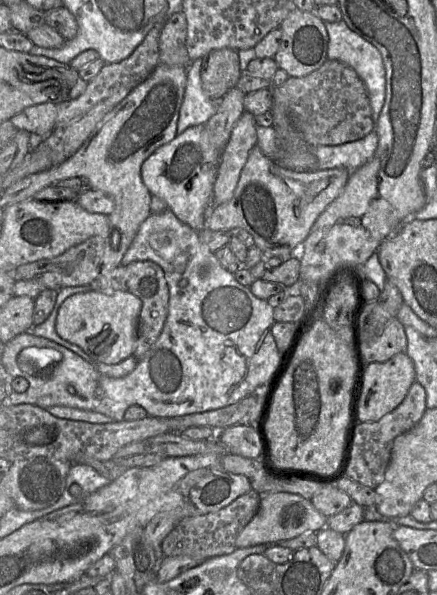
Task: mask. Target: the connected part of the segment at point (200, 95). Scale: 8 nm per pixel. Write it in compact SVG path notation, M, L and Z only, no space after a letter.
M202 59L192 61L187 68L187 81L177 123L177 134L187 128L206 124L216 113L219 101L210 99L201 84Z

